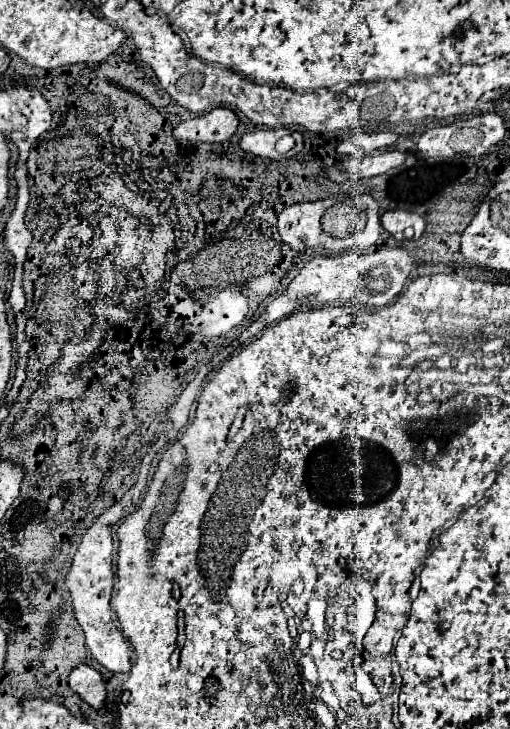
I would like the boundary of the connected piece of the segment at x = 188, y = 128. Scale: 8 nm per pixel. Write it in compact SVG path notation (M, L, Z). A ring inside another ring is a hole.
M213 108L175 126L173 134L191 142L225 142L237 132L237 114L229 108Z

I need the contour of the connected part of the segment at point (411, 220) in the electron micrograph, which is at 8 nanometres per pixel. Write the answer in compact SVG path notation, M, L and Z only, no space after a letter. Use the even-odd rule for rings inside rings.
M389 210L381 216L381 224L395 240L405 240L403 232L409 226L415 230L413 240L417 240L425 230L425 220L419 214L409 212L409 210Z

